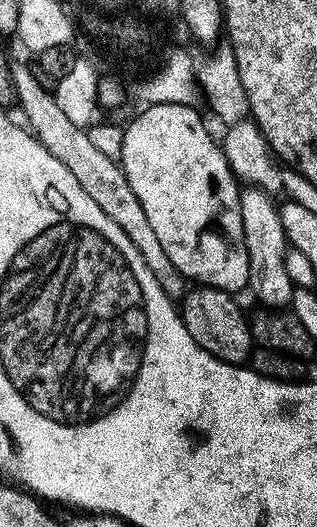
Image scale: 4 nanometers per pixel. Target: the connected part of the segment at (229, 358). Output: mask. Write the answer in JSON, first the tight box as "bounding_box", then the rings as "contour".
{"bounding_box":[180,286,256,366],"contour":[[[198,286],[187,291],[180,311],[189,334],[198,346],[220,362],[242,366],[253,356],[256,342],[254,342],[253,334],[250,333],[250,324],[246,321],[241,306],[234,300],[237,299],[231,293]]]}

